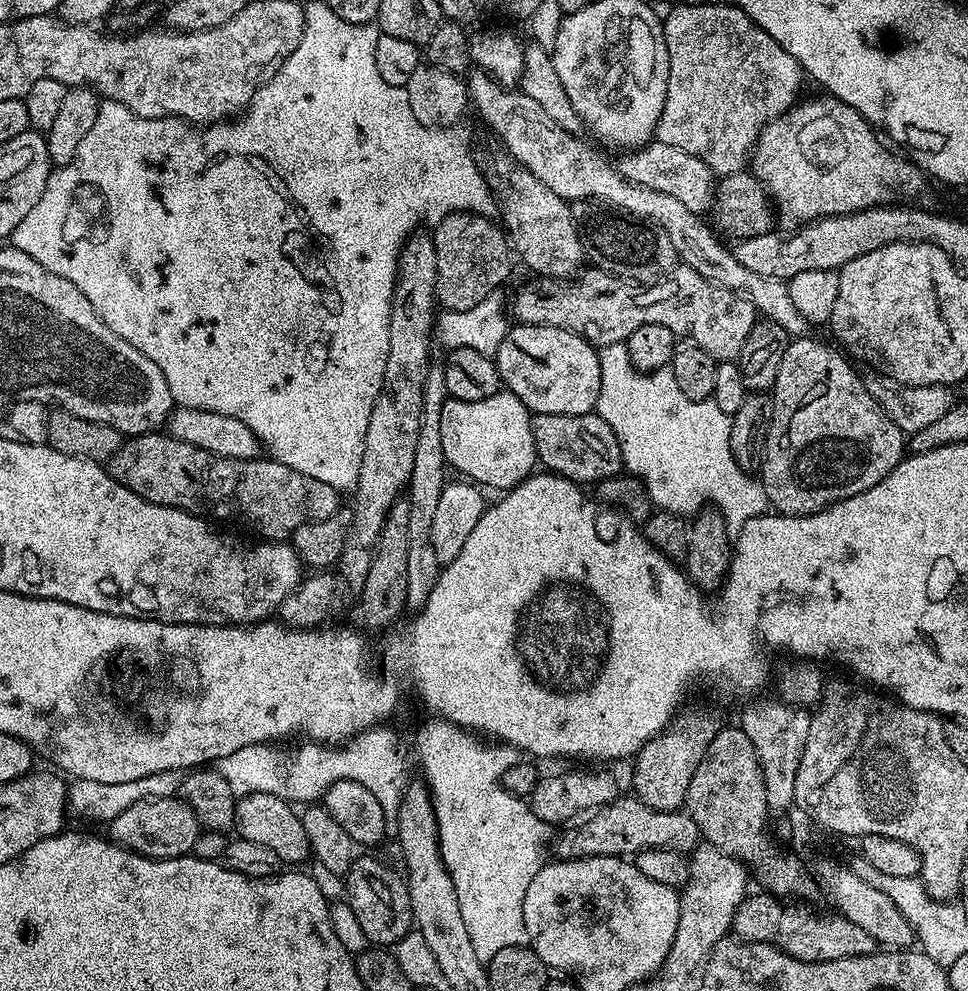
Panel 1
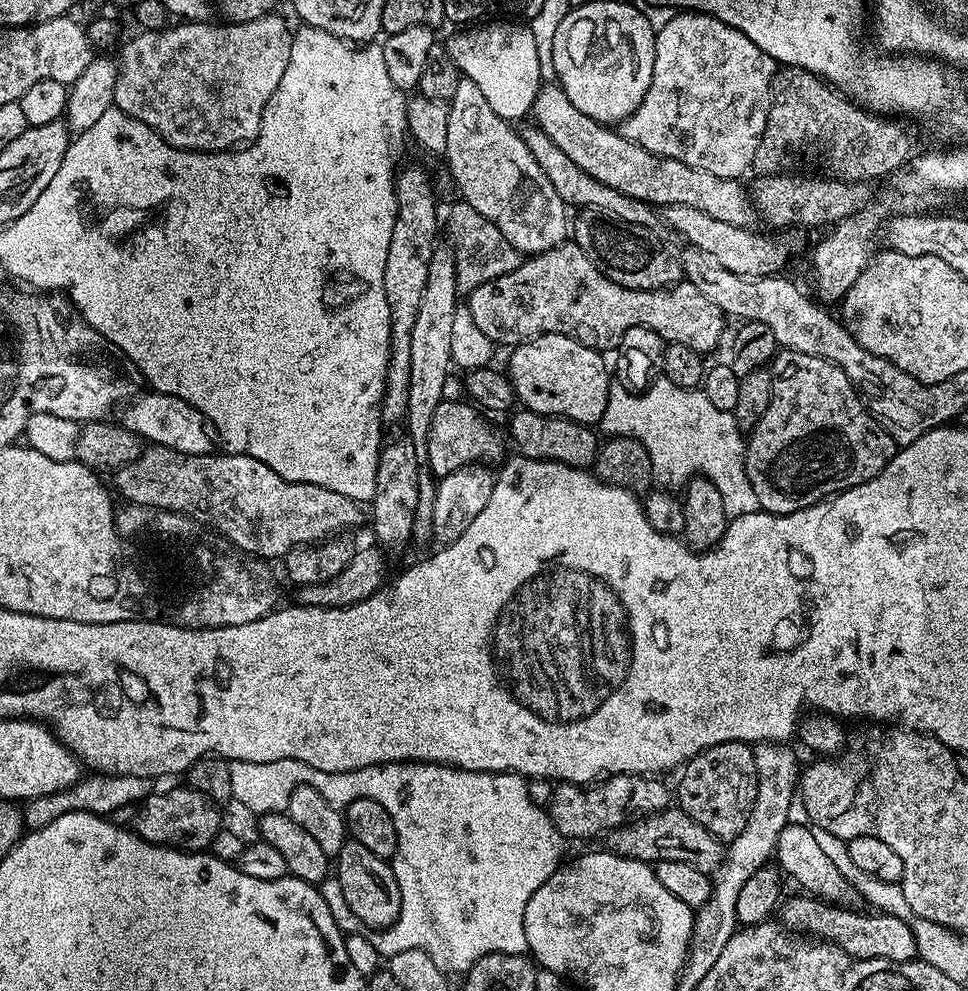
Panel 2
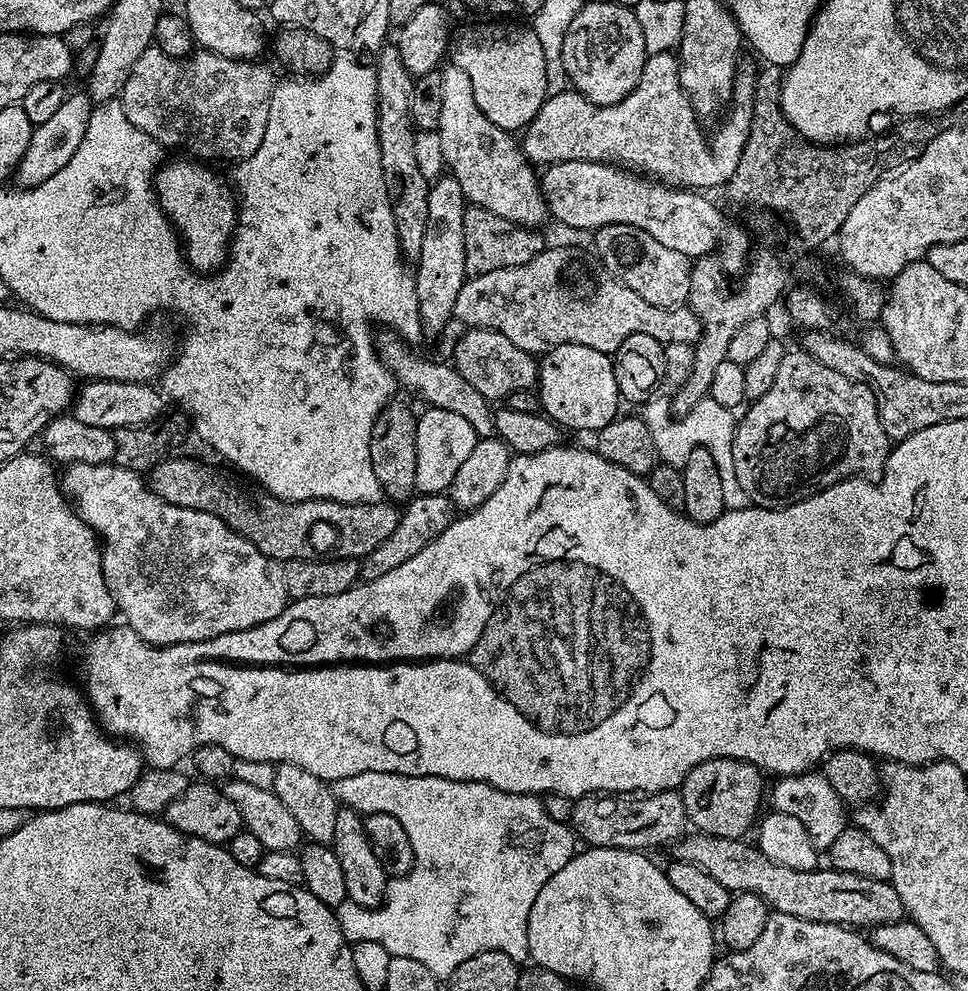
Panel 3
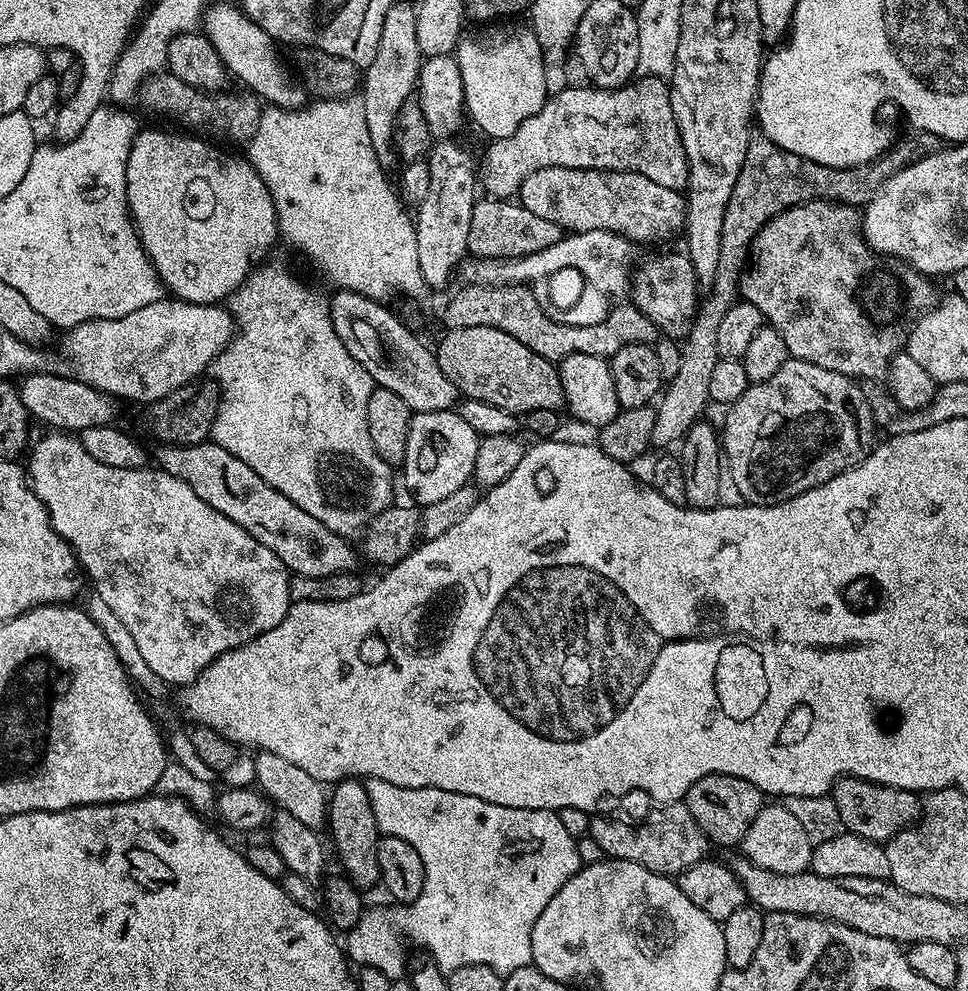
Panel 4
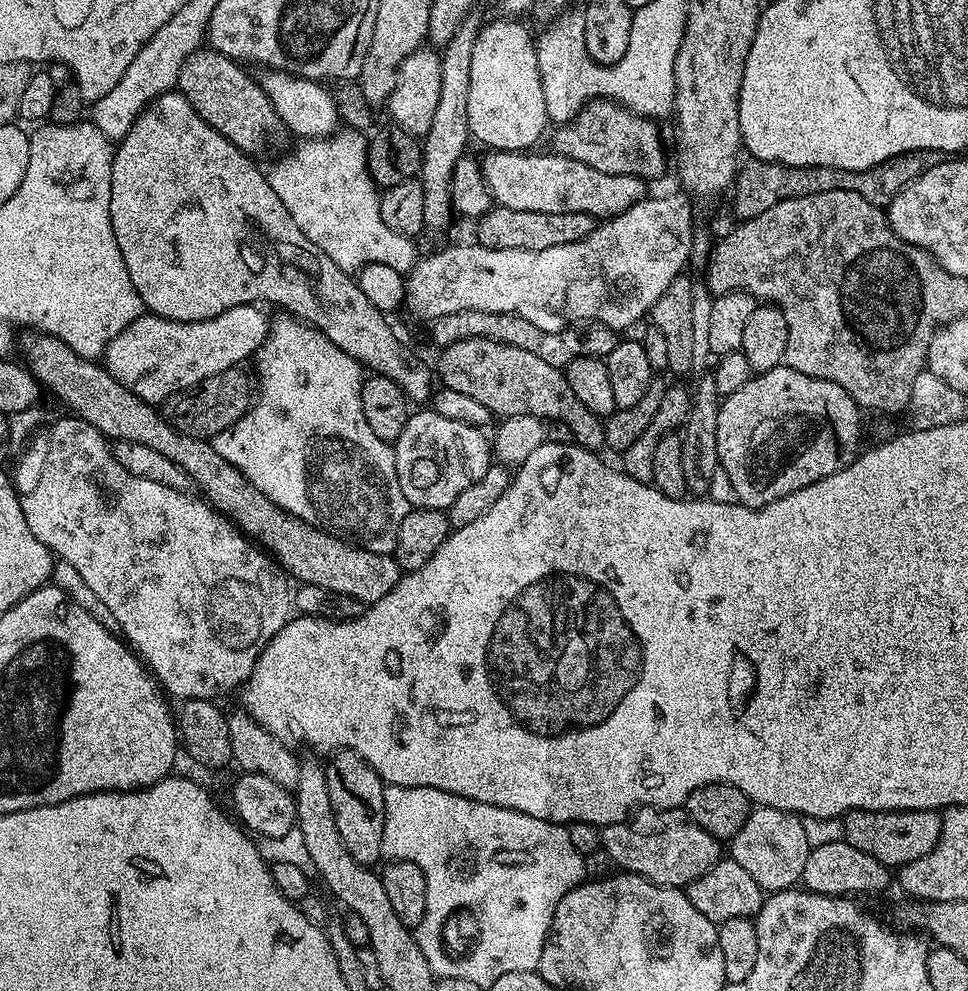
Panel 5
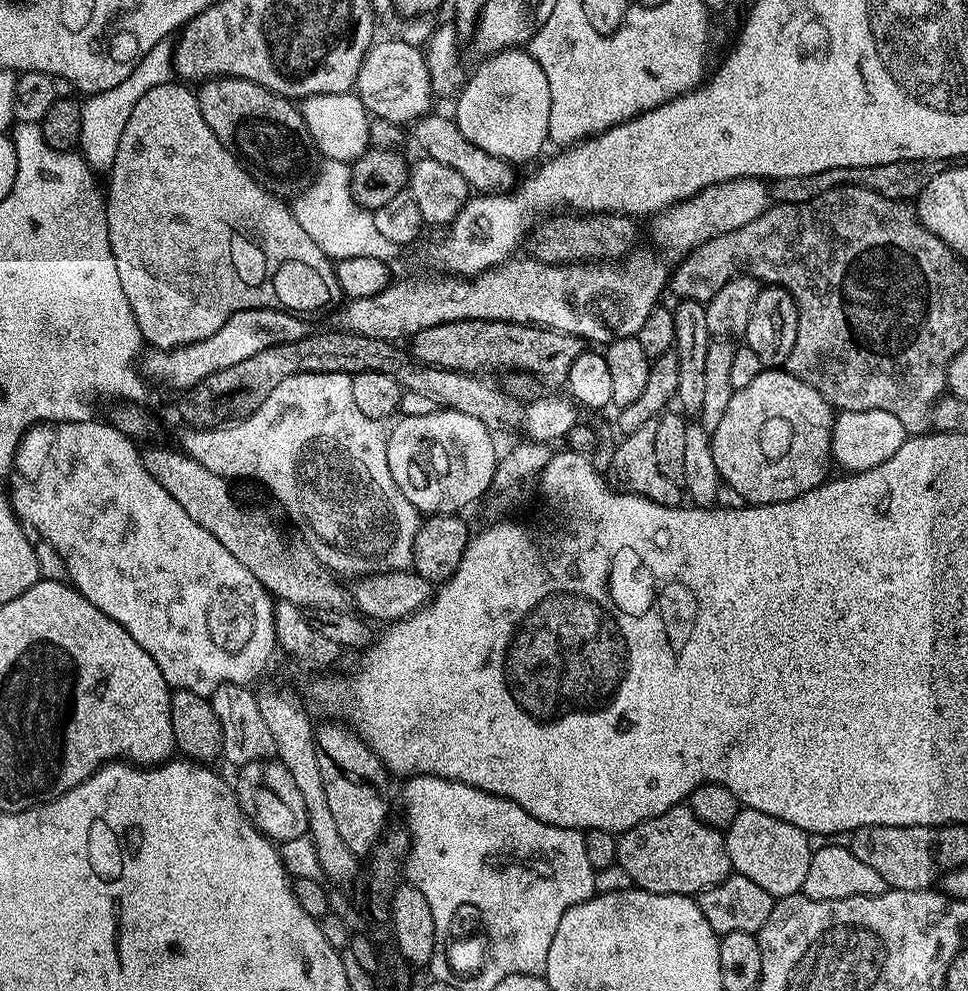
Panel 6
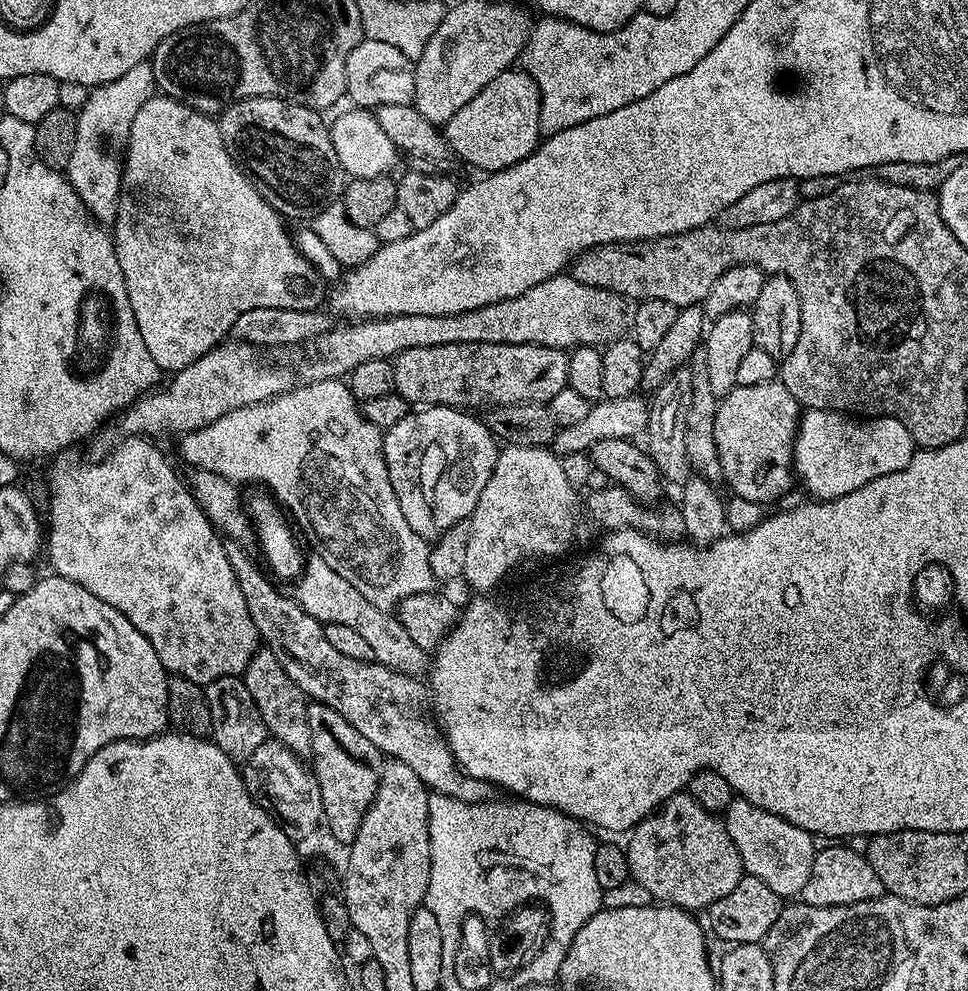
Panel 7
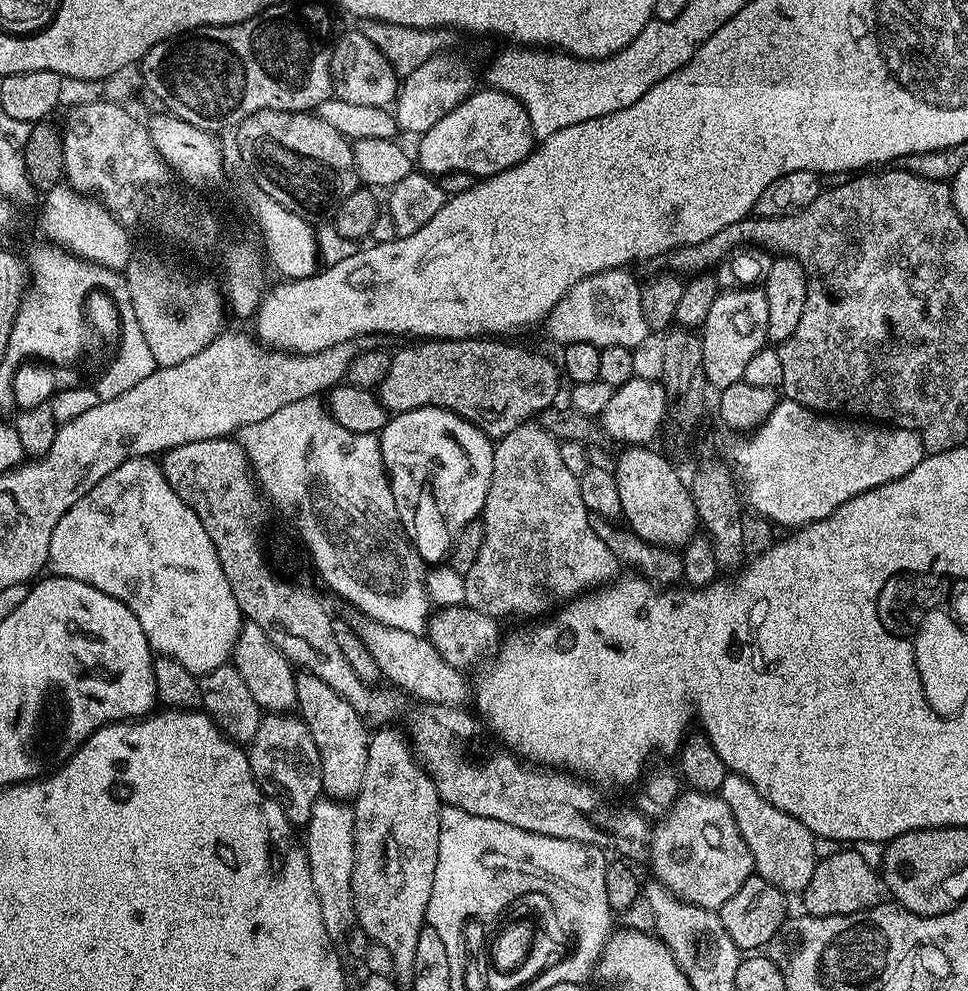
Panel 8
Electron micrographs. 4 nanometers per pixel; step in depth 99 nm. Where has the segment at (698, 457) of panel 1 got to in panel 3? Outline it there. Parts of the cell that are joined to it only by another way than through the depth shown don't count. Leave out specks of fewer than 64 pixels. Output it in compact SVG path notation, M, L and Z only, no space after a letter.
M653 398L643 405L642 419L646 422L646 426L650 426L656 455L663 463L683 466L686 458L690 458L690 454L694 454L696 448L705 448L714 456L714 462L718 462L718 474L722 474L722 498L725 509L749 507L748 495L742 490L742 486L738 486L738 478L734 474L732 443L738 420L733 409L718 406L718 402L705 398L700 400L698 406L694 406L684 416L674 418L673 409L667 399Z

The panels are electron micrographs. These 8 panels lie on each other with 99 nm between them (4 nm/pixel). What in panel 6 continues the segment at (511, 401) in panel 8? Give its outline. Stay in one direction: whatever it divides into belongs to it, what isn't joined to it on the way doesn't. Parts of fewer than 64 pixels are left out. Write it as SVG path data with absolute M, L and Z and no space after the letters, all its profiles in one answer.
M455 320L438 326L430 326L418 335L411 337L410 355L421 364L429 364L435 368L467 374L484 374L488 372L529 372L537 376L544 384L563 385L570 374L570 365L580 352L585 351L585 341L578 336L565 332L554 332L550 328L538 328L535 324L512 324L508 320Z

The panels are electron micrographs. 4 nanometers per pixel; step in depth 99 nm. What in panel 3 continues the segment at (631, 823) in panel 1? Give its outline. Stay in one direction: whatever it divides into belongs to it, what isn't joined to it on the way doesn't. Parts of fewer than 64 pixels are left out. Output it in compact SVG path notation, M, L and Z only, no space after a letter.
M693 831L671 845L670 852L673 852L671 855L675 859L690 862L690 866L698 866L698 870L710 874L710 878L722 882L728 892L758 894L758 898L768 903L771 911L794 914L794 918L823 924L842 924L853 930L871 930L878 924L893 924L895 920L905 919L906 916L902 898L898 898L898 890L894 890L887 880L862 878L858 874L837 872L828 866L820 866L815 870L790 870L790 866L778 866L778 862L770 862L770 858L766 858L766 854L762 854L755 843L744 838L735 840Z

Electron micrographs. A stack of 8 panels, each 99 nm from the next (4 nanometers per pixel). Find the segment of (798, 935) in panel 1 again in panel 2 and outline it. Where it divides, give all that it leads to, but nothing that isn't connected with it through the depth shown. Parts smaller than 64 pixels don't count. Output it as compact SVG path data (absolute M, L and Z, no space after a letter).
M811 894L799 895L789 900L787 897L778 908L779 923L789 932L833 944L859 960L889 960L901 964L917 959L915 938L909 921L875 910L855 912L855 907L830 904Z

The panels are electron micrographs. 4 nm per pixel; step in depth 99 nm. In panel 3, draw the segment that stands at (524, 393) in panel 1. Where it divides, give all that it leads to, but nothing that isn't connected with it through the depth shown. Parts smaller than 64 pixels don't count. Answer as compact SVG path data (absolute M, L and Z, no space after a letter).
M563 344L543 353L538 365L534 388L540 397L540 408L543 415L555 420L561 429L573 428L576 432L595 434L621 411L620 391L609 353L590 346Z

